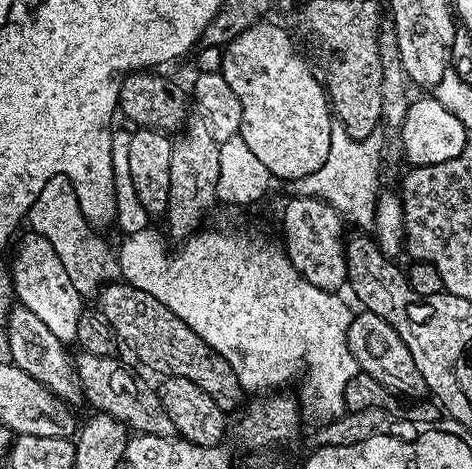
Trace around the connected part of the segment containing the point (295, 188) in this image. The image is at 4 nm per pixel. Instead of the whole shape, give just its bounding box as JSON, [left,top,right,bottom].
[290,124,385,231]

